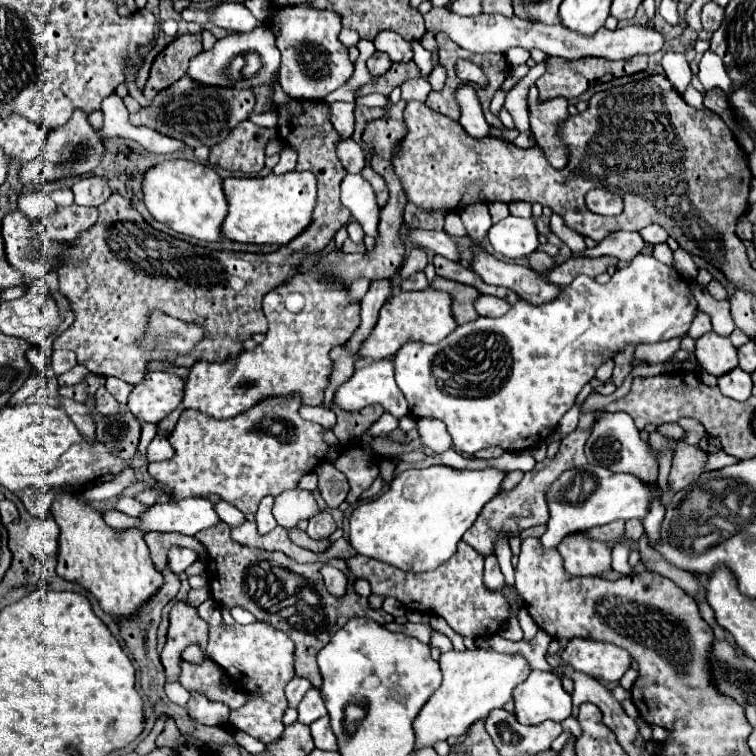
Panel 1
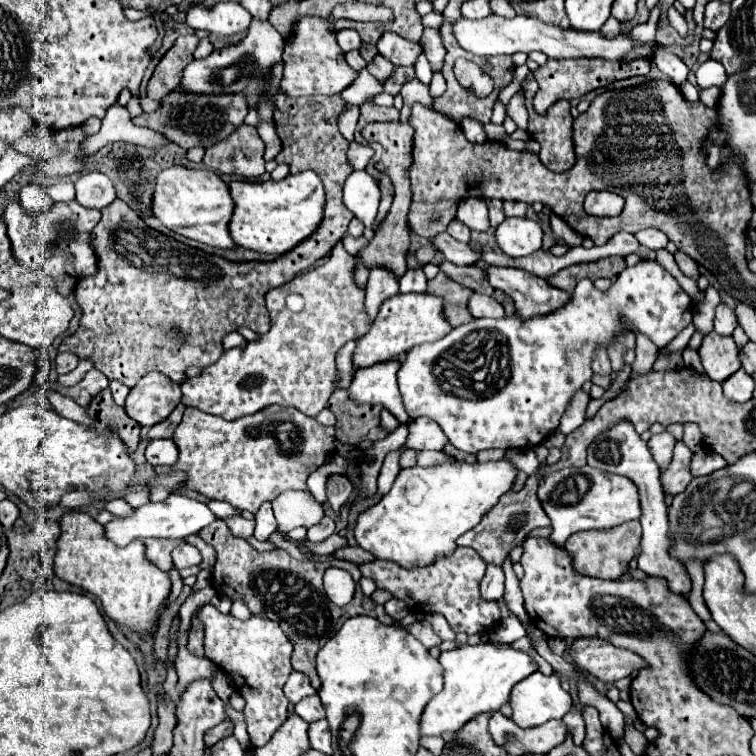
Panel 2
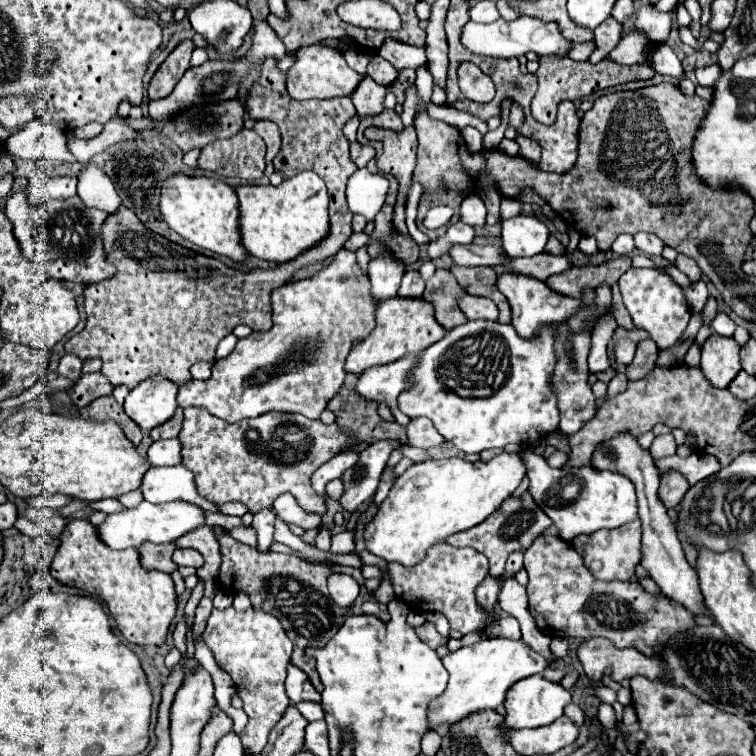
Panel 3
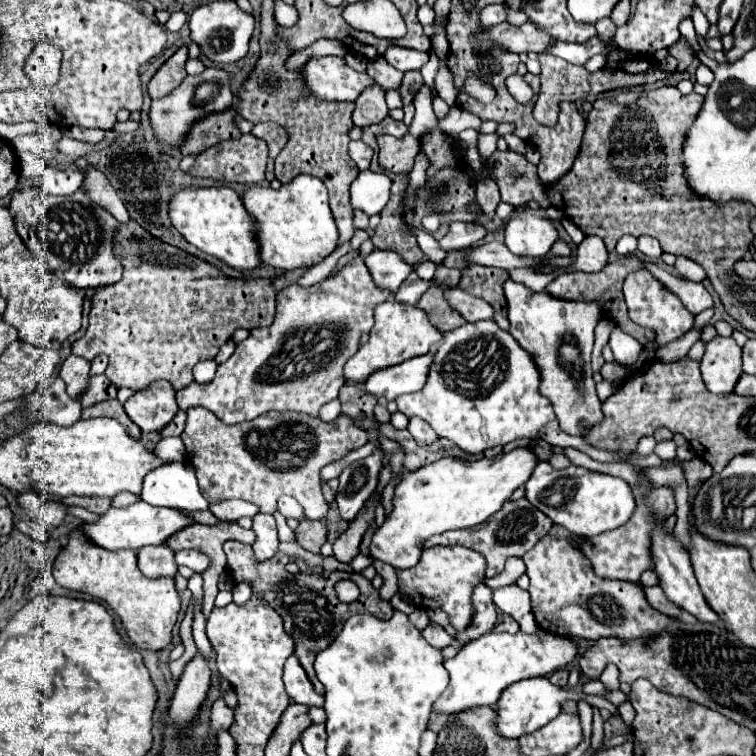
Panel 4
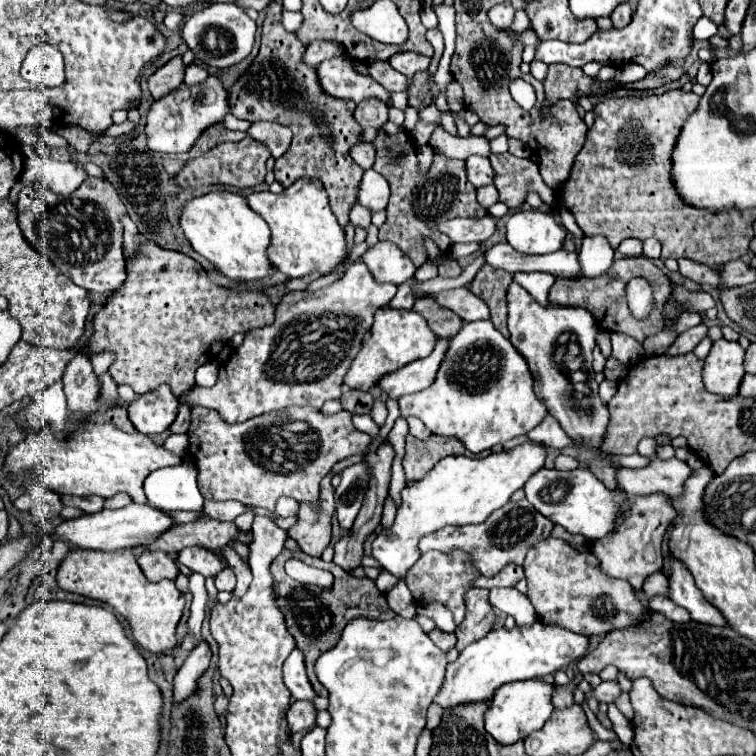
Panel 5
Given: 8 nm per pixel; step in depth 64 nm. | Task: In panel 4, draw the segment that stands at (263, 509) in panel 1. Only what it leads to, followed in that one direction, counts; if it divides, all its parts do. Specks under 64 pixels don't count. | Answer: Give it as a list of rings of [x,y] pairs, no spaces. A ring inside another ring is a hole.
[[[256,514],[252,530],[256,534],[256,542],[252,544],[256,562],[270,560],[278,552],[278,544],[280,544],[274,516],[272,514]]]

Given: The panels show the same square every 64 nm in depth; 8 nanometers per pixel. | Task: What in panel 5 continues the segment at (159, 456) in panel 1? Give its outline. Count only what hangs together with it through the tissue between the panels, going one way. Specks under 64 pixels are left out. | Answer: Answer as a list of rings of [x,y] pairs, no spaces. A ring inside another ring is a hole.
[[[172,434],[164,442],[164,448],[178,454],[178,456],[186,456],[186,452],[188,452],[188,436],[186,434]]]

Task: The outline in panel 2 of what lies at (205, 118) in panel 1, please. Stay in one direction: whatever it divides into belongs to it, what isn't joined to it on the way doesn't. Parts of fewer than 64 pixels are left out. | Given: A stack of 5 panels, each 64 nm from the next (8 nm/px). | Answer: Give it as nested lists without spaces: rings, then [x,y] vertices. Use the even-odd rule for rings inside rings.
[[[176,88],[172,94],[168,94],[162,100],[162,108],[158,108],[158,112],[142,114],[140,118],[132,118],[132,122],[136,126],[146,126],[154,132],[160,132],[170,142],[182,146],[184,150],[190,150],[194,146],[208,148],[208,146],[228,138],[234,132],[234,128],[244,124],[246,114],[248,114],[248,104],[246,104],[244,94],[196,96],[196,94],[188,94],[188,92],[182,92],[180,88]]]

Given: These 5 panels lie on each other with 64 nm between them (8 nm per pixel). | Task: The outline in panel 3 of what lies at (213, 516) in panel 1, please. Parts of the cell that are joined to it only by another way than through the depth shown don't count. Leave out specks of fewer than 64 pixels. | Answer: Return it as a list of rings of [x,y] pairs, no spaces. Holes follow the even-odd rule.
[[[140,502],[138,506],[130,510],[122,510],[116,514],[108,514],[106,520],[96,526],[98,538],[114,550],[124,550],[124,548],[138,548],[144,542],[154,542],[154,544],[164,544],[164,542],[174,542],[182,534],[206,524],[204,522],[204,510],[194,508],[192,504],[184,502],[172,502],[172,504],[148,504]]]

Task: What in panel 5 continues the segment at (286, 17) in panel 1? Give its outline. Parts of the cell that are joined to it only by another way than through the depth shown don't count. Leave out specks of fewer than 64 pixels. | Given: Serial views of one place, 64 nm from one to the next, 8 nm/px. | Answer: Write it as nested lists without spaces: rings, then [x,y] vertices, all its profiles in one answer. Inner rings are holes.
[[[346,56],[324,60],[318,66],[318,78],[324,92],[328,92],[330,96],[354,102],[362,102],[366,98],[378,98],[390,106],[390,92],[384,90],[380,84],[376,84],[374,78],[356,74],[352,70],[352,60],[348,60]]]

